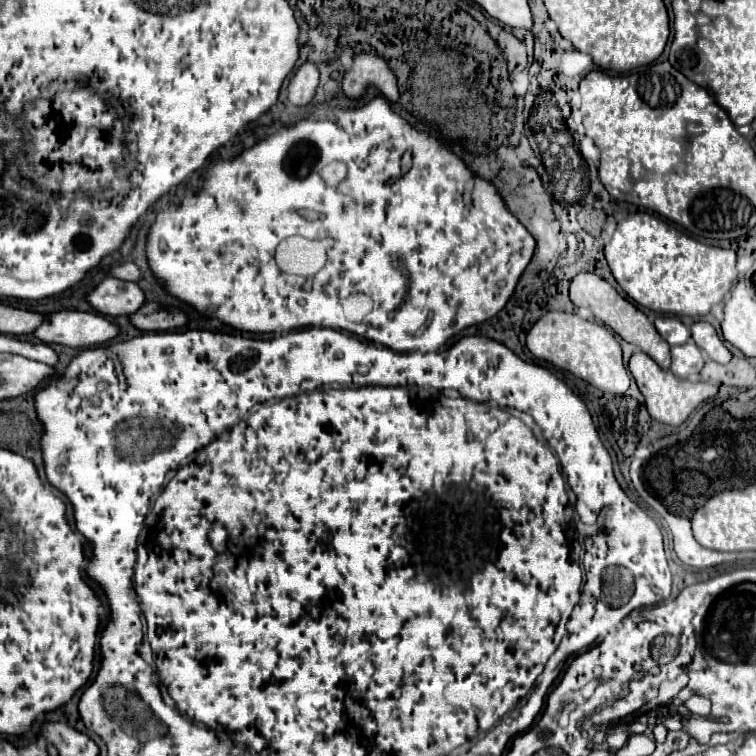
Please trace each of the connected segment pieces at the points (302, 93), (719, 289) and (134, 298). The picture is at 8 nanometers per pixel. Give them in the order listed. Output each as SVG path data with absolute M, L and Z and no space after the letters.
M304 62L288 84L288 100L296 106L304 106L314 98L318 86L318 70L312 62Z
M648 212L630 214L618 222L604 254L616 282L634 302L654 312L676 316L708 314L730 292L738 276L734 250L700 244Z
M104 278L86 294L86 302L104 316L132 314L144 304L144 292L136 282Z

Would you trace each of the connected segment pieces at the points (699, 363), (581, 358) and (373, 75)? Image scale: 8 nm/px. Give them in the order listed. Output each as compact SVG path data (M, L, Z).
M692 340L682 346L672 346L672 374L678 378L694 378L704 366L704 356Z
M548 312L530 328L526 346L538 360L544 360L560 370L568 370L576 378L586 380L602 392L624 394L630 386L630 376L622 362L620 344L614 334L598 322L588 322L568 312Z
M360 52L354 54L354 62L350 70L344 72L342 90L350 98L360 98L368 84L372 84L380 94L386 94L390 102L398 100L398 84L396 74L390 70L388 62L382 56Z

